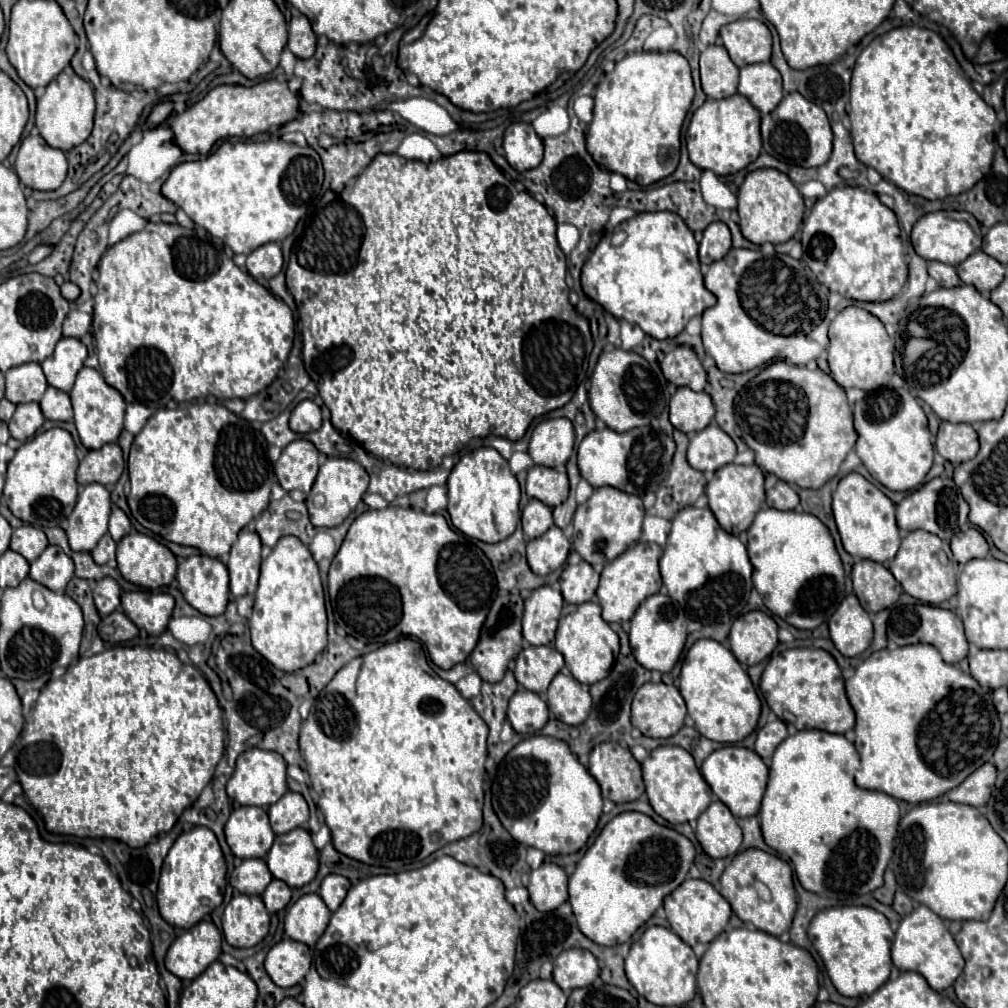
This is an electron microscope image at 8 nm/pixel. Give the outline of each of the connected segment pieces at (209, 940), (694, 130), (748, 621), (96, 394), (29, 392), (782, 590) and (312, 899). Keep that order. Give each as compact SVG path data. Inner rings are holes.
M198 922L178 936L166 954L166 968L182 980L194 980L220 956L222 936L214 922Z
M742 94L714 100L708 98L694 114L686 132L686 144L692 164L712 170L718 176L734 174L754 162L762 150L760 112Z
M748 612L732 624L728 642L742 666L754 666L766 660L776 648L778 626L764 612Z
M82 368L76 376L76 384L70 392L70 400L74 406L74 424L78 428L80 440L86 448L102 448L104 444L116 442L124 428L124 412L126 402L116 388L110 388L102 374L96 368Z
M20 364L18 368L10 368L4 376L6 376L6 398L14 404L40 402L48 388L48 382L46 382L46 376L44 376L40 364Z
M760 510L748 528L748 556L754 566L752 582L764 606L798 630L814 630L828 622L846 596L846 574L834 538L814 514Z
M318 894L300 896L286 912L284 930L286 934L306 946L314 946L330 920L330 910Z

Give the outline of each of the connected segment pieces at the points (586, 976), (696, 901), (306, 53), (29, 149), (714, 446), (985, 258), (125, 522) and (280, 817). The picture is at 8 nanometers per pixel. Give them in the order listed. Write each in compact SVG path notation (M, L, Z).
M570 948L566 952L560 952L554 960L554 982L564 992L590 986L598 978L598 974L598 960L592 952L582 948Z
M688 878L674 892L670 892L664 898L664 910L666 910L666 918L672 926L672 930L690 946L694 942L714 940L726 928L730 914L732 914L728 900L720 892L716 892L716 888L712 884L708 884L706 880L700 880L700 878L698 880Z
M294 16L288 30L288 48L298 58L310 58L316 50L316 34L306 16Z
M26 136L20 144L14 170L32 190L56 190L68 172L66 154L46 144L42 136Z
M706 426L696 432L688 446L688 464L700 472L718 470L736 456L734 440L720 426Z
M982 250L970 254L956 270L964 284L978 288L982 294L990 294L1004 280L1004 266Z
M114 506L112 514L110 514L110 536L118 542L122 536L126 536L130 532L130 528L132 528L132 524L130 524L128 516L118 506Z
M286 792L276 804L268 808L270 824L276 834L286 834L308 822L308 804L298 792Z

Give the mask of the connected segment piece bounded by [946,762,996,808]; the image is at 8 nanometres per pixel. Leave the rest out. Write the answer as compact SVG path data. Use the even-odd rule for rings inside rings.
M982 764L982 768L978 768L978 772L974 772L974 776L968 776L958 788L952 788L946 796L952 802L960 802L960 804L970 804L970 806L984 806L990 798L990 792L994 788L994 780L996 780L996 768L994 764Z

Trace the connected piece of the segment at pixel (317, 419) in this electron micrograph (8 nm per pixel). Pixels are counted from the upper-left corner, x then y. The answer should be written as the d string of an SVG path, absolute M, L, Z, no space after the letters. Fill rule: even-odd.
M302 400L290 416L290 428L296 434L308 434L322 426L322 414L320 406L316 406L312 400Z

